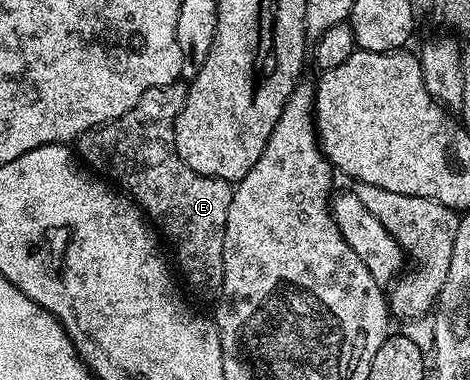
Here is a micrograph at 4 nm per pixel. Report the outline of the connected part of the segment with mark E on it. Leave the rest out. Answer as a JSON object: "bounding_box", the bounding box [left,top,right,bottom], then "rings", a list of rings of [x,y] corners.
{"bounding_box":[76,79,234,294],"rings":[[[179,79],[164,87],[152,87],[144,91],[136,107],[132,107],[132,111],[120,115],[120,119],[110,121],[107,125],[97,125],[95,129],[81,133],[76,139],[76,153],[95,174],[109,179],[115,186],[125,190],[130,200],[149,218],[153,228],[161,234],[164,241],[166,236],[167,243],[174,248],[180,277],[182,272],[181,280],[186,280],[198,293],[217,294],[222,288],[224,227],[228,223],[228,207],[232,203],[234,185],[224,179],[205,177],[192,171],[192,167],[188,167],[188,163],[180,159],[180,155],[173,147],[172,137],[168,131],[173,130],[176,119],[184,107],[187,88],[187,82]]]}

